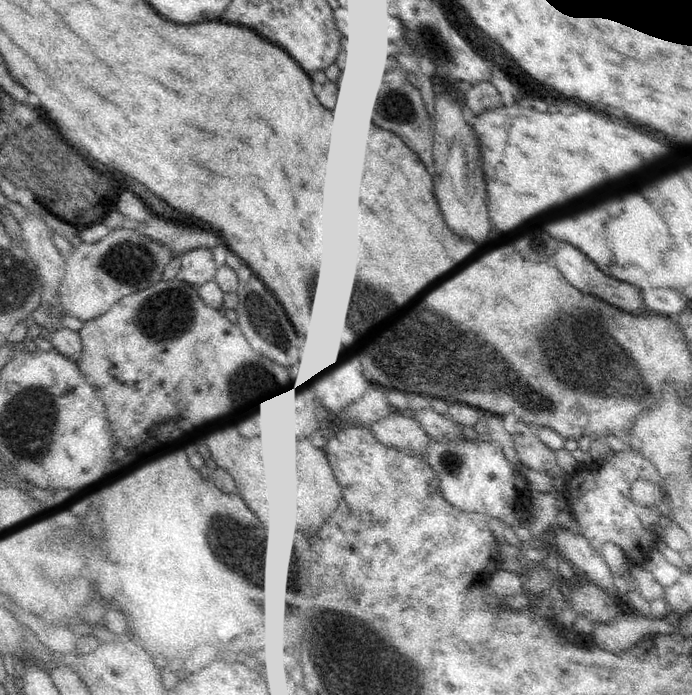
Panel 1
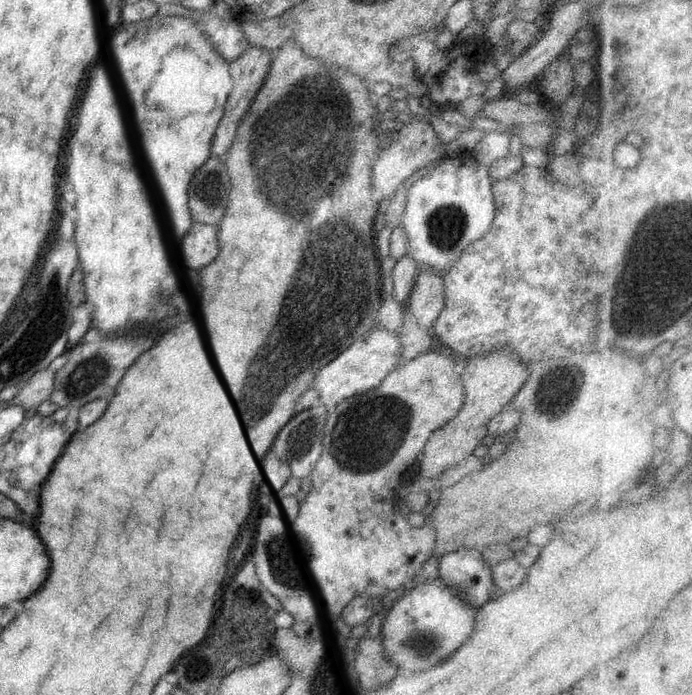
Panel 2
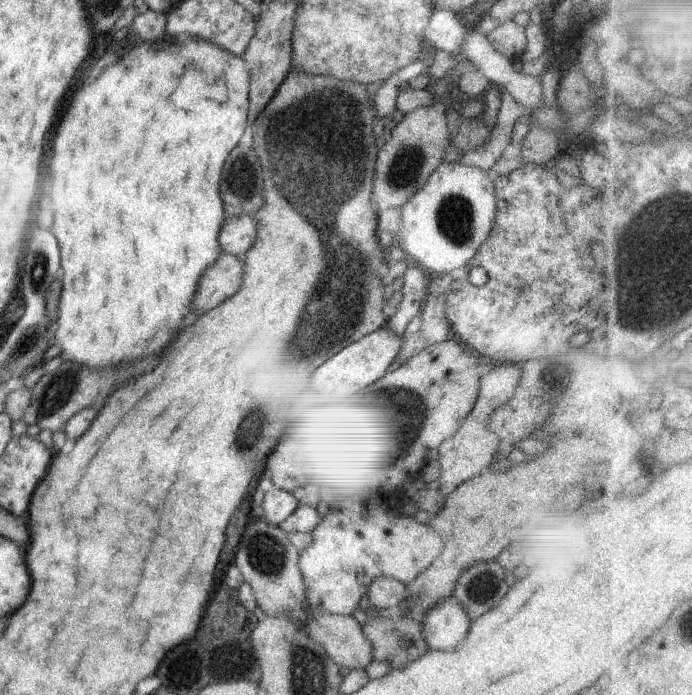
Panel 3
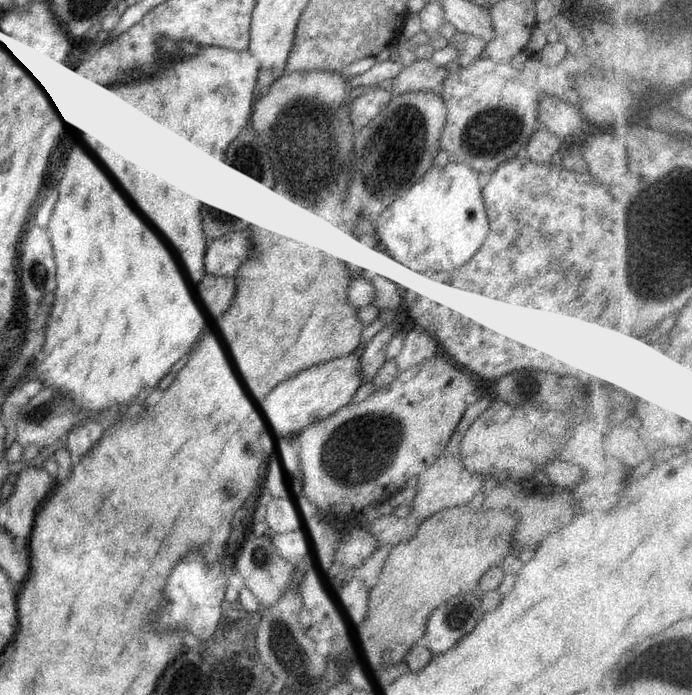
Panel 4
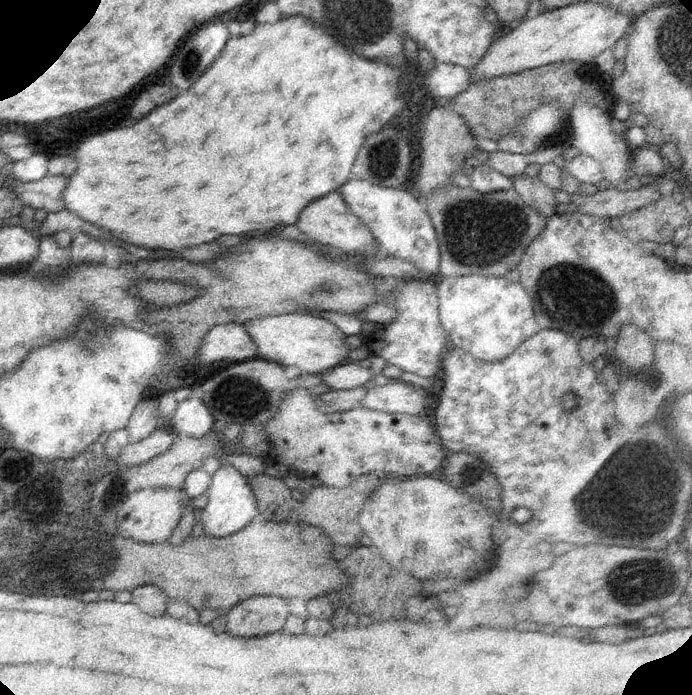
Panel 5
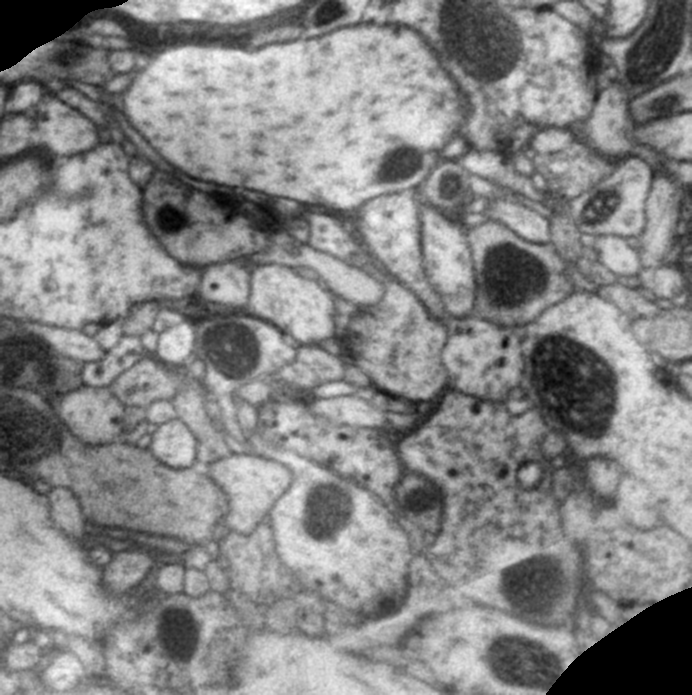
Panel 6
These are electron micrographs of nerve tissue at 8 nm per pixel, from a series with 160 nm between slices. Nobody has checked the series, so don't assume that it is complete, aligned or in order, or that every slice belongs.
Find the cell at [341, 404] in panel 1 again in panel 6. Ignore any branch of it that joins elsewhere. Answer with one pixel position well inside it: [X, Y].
[280, 294]

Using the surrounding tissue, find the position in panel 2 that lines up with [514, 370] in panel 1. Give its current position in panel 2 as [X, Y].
[337, 188]

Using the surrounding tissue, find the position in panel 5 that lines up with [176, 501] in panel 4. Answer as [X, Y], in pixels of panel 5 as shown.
[124, 337]

